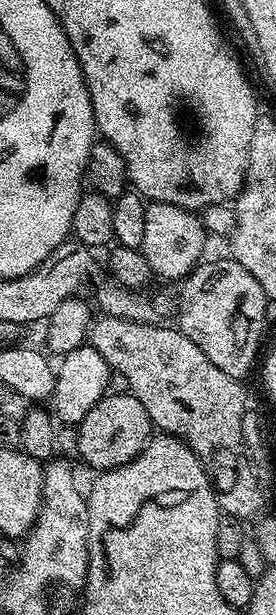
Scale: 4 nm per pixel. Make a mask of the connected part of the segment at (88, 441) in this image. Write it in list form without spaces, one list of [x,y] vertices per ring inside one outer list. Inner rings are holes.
[[[111,391],[102,397],[88,414],[76,425],[78,432],[78,452],[82,460],[95,470],[122,467],[136,459],[152,439],[152,425],[144,406],[129,391]]]

